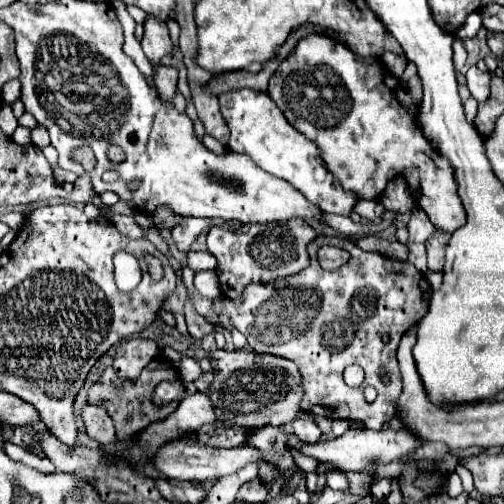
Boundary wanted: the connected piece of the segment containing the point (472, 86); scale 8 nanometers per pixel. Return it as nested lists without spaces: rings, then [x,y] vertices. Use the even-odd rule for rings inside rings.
[[[472,67],[472,69],[468,71],[466,79],[468,79],[468,89],[470,89],[472,97],[474,97],[478,103],[484,103],[484,101],[490,97],[491,73],[484,73],[484,71],[478,71],[478,67]]]

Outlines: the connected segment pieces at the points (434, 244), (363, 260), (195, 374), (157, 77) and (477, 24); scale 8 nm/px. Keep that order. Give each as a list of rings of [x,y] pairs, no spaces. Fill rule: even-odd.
[[[434,231],[426,241],[426,257],[428,257],[428,269],[430,271],[442,271],[444,267],[444,247],[448,245],[450,233],[446,231]]]
[[[316,237],[310,245],[308,245],[308,255],[310,255],[310,267],[306,267],[304,271],[300,271],[298,275],[286,277],[286,279],[278,279],[278,281],[270,281],[270,283],[262,283],[262,285],[248,285],[246,291],[236,297],[236,299],[214,299],[214,311],[218,315],[226,315],[232,325],[246,335],[248,345],[252,347],[254,353],[268,353],[268,355],[276,355],[276,357],[284,357],[290,359],[298,365],[298,371],[302,375],[302,401],[300,407],[306,413],[312,415],[322,415],[328,419],[346,419],[346,421],[362,421],[366,429],[382,429],[384,423],[388,423],[394,417],[394,403],[398,399],[398,395],[402,393],[402,377],[400,377],[400,369],[398,369],[398,361],[396,361],[396,349],[400,343],[400,337],[414,327],[428,311],[428,303],[430,303],[430,283],[426,281],[426,277],[408,261],[392,261],[380,253],[366,253],[360,247],[356,247],[350,241],[344,239],[334,239],[334,237]],[[322,245],[336,245],[344,251],[350,253],[350,261],[346,265],[342,265],[338,271],[324,271],[320,267],[320,263],[316,261],[316,251]],[[396,287],[404,291],[406,301],[400,309],[386,309],[386,293],[388,289]],[[382,335],[390,335],[390,343],[382,343]],[[346,365],[360,365],[366,371],[366,379],[360,387],[352,389],[344,383],[342,379],[342,371]],[[386,367],[388,375],[390,375],[390,383],[384,385],[378,369]],[[372,385],[378,391],[378,399],[374,403],[366,403],[364,401],[364,387]]]
[[[182,357],[182,363],[180,363],[178,371],[180,371],[180,375],[182,375],[184,381],[196,381],[202,375],[202,369],[200,369],[198,361],[194,361],[190,357]]]
[[[162,63],[154,67],[154,85],[166,101],[172,101],[176,93],[176,81],[178,81],[178,71],[174,67]]]
[[[476,11],[474,15],[468,15],[468,19],[464,21],[464,25],[458,29],[456,37],[458,39],[468,39],[468,37],[476,37],[476,33],[482,27],[482,15]]]

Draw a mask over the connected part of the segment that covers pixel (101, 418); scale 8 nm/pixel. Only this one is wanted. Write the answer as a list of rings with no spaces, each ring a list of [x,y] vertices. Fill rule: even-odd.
[[[84,405],[82,407],[82,421],[86,425],[86,433],[92,439],[96,439],[98,443],[106,445],[106,443],[114,443],[116,441],[112,419],[100,407],[96,407],[96,405]]]

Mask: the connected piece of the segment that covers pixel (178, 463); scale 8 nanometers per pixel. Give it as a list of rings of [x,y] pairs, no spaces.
[[[176,439],[176,441],[170,441],[166,445],[162,445],[158,451],[156,451],[156,457],[154,457],[154,465],[160,473],[164,473],[168,479],[176,479],[176,481],[196,481],[196,483],[204,483],[204,481],[210,481],[210,479],[220,479],[220,477],[226,477],[226,475],[232,475],[236,473],[238,469],[242,469],[246,463],[252,463],[256,461],[260,465],[260,473],[258,477],[260,479],[270,479],[274,481],[276,479],[276,473],[278,473],[278,467],[264,461],[260,451],[256,447],[250,447],[250,445],[242,445],[242,447],[236,447],[236,449],[214,449],[214,447],[208,447],[208,445],[200,445],[196,441],[184,441],[184,439]]]

